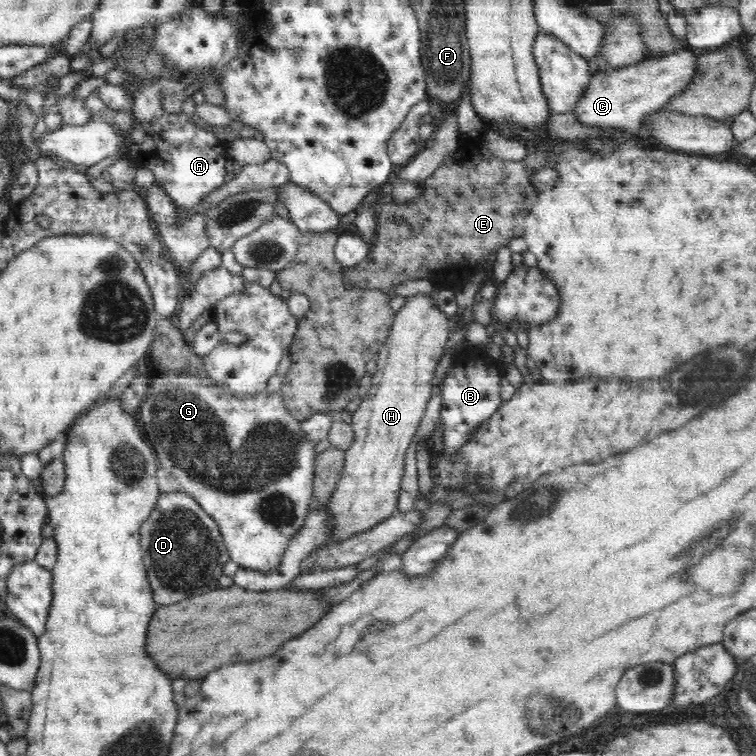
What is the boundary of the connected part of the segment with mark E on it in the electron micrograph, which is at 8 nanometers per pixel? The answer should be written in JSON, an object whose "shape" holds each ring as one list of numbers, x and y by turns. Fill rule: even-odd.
{"shape":[[462,134,462,140,458,142,458,150,445,156,439,167,424,182,422,198,402,206,396,202,386,203,380,208,380,214,376,214,376,230,374,245,369,256,356,266,344,268,342,278,347,278,359,288,374,289,390,294,392,286,398,286,406,280,416,278,428,278,438,280,440,288,460,288,468,284,478,272,486,272,492,262,490,254,494,254,502,244,506,246,512,236,525,236,525,220,538,201,539,192,533,186,533,173,540,168,548,168,550,151,548,147,540,146,534,153,527,154,524,160,509,161,494,154,488,154,489,148,484,148,482,142,474,142,472,137],[394,222,406,224,408,228,394,226]]}

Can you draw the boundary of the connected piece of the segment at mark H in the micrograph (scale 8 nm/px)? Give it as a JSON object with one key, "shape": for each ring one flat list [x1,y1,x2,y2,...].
{"shape":[[419,293,405,298,404,305,394,316,386,343,381,344,381,351,376,355,377,370,371,376,372,384,367,398,361,402,358,410,347,415,355,432,355,442,345,452,342,474,329,502,329,536,326,536,326,545,338,544,341,540,369,532,398,511,398,496,405,472,404,456,424,418,426,404,432,396,430,384,434,378,434,370,443,356,444,344,450,333,448,316,433,304,431,295,432,293]]}

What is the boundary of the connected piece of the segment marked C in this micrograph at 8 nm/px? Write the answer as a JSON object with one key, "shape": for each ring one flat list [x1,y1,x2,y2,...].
{"shape":[[689,47,674,55,647,57,625,68,594,73,573,110,583,127,624,128,632,134,642,129,642,120,659,110,694,78,698,52]]}

